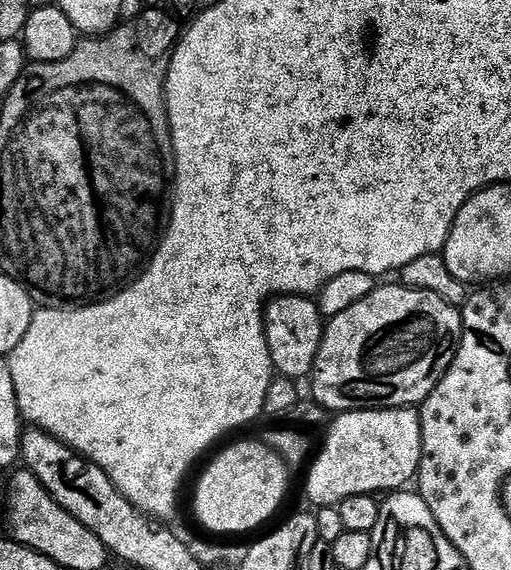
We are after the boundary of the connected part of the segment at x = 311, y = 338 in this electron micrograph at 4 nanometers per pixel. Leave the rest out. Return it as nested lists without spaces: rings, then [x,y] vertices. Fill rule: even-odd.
[[[277,296],[266,305],[265,308],[265,327],[267,329],[267,345],[274,371],[280,377],[296,382],[310,377],[315,371],[315,359],[321,350],[323,341],[323,329],[325,327],[325,318],[319,313],[319,305],[314,299],[307,296]]]

